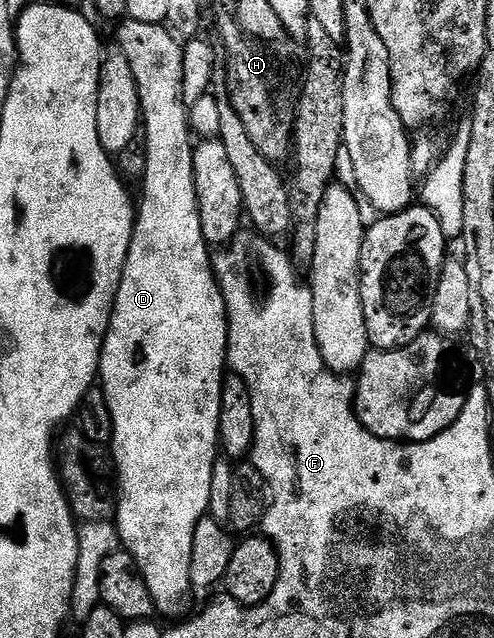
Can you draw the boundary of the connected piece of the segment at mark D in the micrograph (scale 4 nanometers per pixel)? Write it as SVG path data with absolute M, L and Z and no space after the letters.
M126 18L117 31L116 46L127 57L127 65L131 65L131 73L135 73L135 85L139 89L140 122L143 124L145 148L147 149L147 169L143 173L145 179L145 196L135 211L133 236L127 253L127 261L123 265L123 277L119 281L119 293L115 297L115 305L111 313L111 321L107 329L105 344L101 350L101 370L99 372L99 386L107 397L107 409L111 409L113 418L113 442L111 444L111 463L115 468L117 481L117 526L120 546L128 551L141 570L143 581L147 585L147 593L151 593L156 614L166 615L169 621L177 621L189 607L195 595L195 588L191 585L191 544L195 542L195 525L206 518L211 497L211 473L215 461L219 458L219 409L221 408L221 394L227 374L227 352L229 350L229 322L227 309L223 301L223 293L217 284L217 277L213 273L211 248L206 243L201 232L199 221L199 203L195 193L195 169L193 168L193 148L189 113L187 104L181 94L183 89L183 47L178 36L169 30L168 26L159 23L140 23Z

